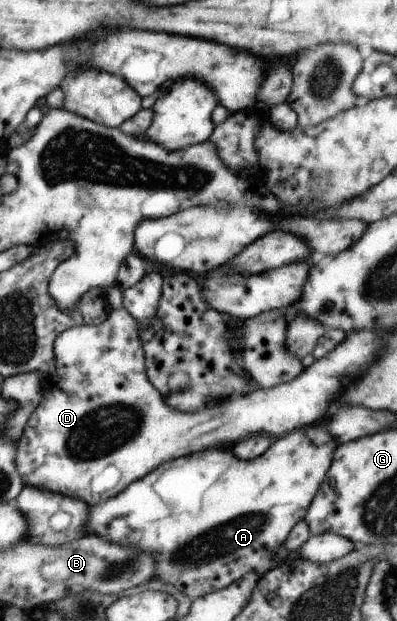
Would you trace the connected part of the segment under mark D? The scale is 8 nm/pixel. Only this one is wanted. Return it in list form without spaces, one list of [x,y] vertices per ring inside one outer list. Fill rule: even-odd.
[[[123,307],[111,310],[103,323],[69,328],[56,339],[56,373],[42,377],[42,402],[33,411],[25,435],[17,445],[21,477],[26,485],[44,492],[67,495],[89,506],[97,506],[119,495],[129,487],[129,483],[145,477],[159,465],[183,455],[199,453],[223,439],[227,443],[237,443],[255,433],[283,437],[293,429],[315,423],[323,417],[331,397],[339,397],[343,385],[347,383],[347,371],[351,377],[359,375],[377,357],[379,349],[381,335],[377,331],[349,332],[349,343],[345,343],[345,347],[337,347],[332,351],[333,355],[313,363],[291,383],[273,389],[255,388],[247,394],[238,395],[237,399],[229,399],[225,405],[207,407],[203,413],[179,413],[163,403],[160,391],[148,378],[147,359],[136,319]]]

